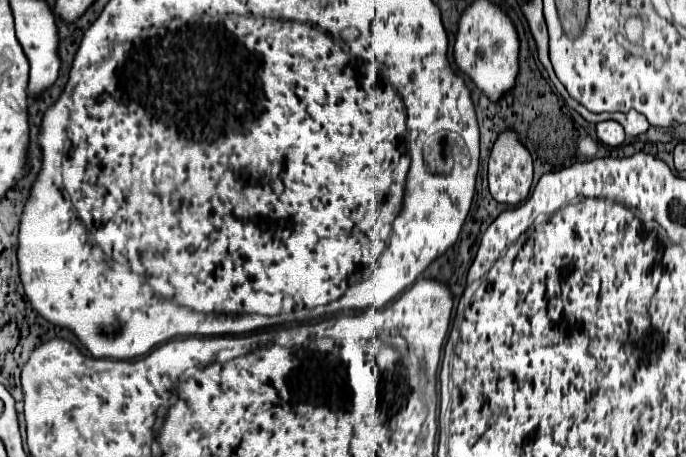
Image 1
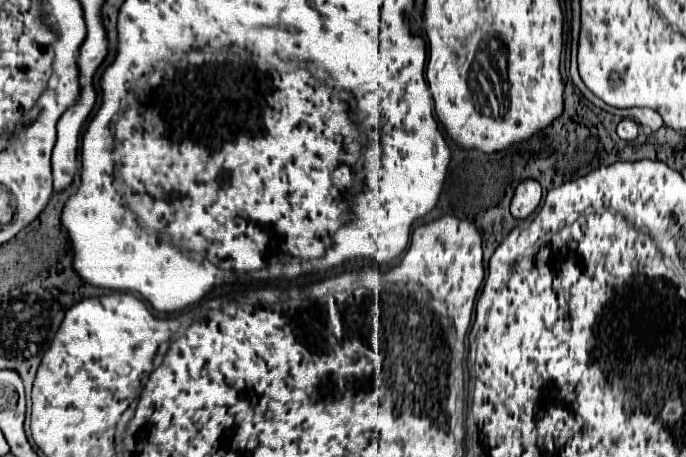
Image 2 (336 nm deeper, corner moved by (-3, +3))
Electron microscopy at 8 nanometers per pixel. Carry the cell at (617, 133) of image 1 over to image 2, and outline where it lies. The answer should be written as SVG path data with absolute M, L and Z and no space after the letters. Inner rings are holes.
M625 118L625 120L621 120L619 126L617 126L617 134L619 134L619 138L623 138L623 140L635 140L637 134L639 134L639 124L637 124L635 120Z

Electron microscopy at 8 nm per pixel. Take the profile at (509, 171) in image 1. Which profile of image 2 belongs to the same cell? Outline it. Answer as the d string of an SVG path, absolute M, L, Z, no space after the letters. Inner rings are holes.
M521 182L521 186L517 188L517 194L513 196L513 202L511 202L513 218L517 218L517 220L529 218L537 210L539 202L541 202L539 182Z

